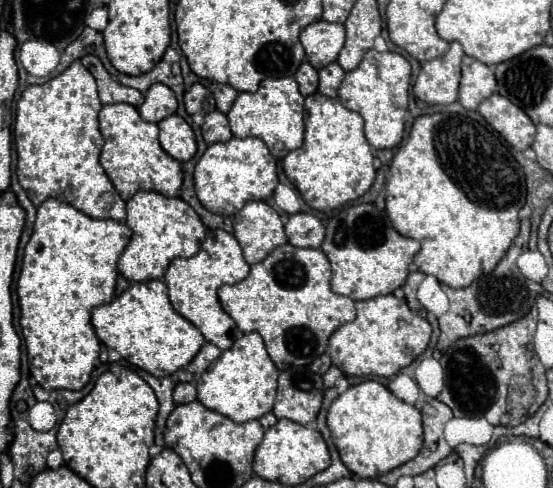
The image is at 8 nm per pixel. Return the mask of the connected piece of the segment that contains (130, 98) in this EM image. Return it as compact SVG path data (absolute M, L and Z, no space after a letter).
M88 54L82 58L82 64L92 72L92 76L96 78L98 84L98 96L102 104L114 104L114 102L126 102L132 106L140 106L142 104L142 94L134 88L126 88L120 82L112 80L108 70L102 66L100 58L96 58L94 54Z

